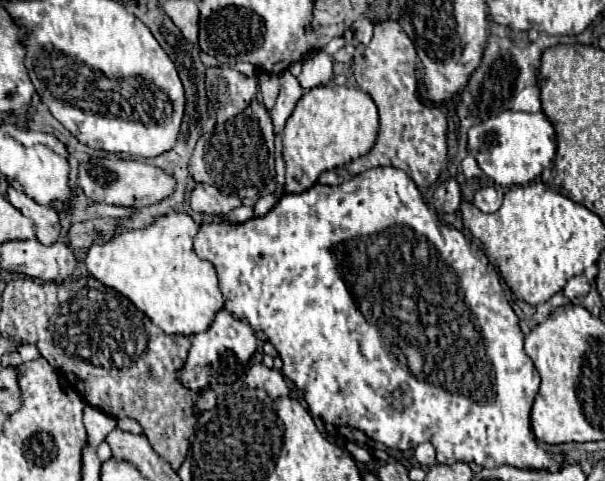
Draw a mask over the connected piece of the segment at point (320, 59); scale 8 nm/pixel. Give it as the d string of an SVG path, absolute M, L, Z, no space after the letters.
M323 49L311 51L303 59L303 71L297 77L303 89L313 89L325 85L333 79L333 57L329 57Z

